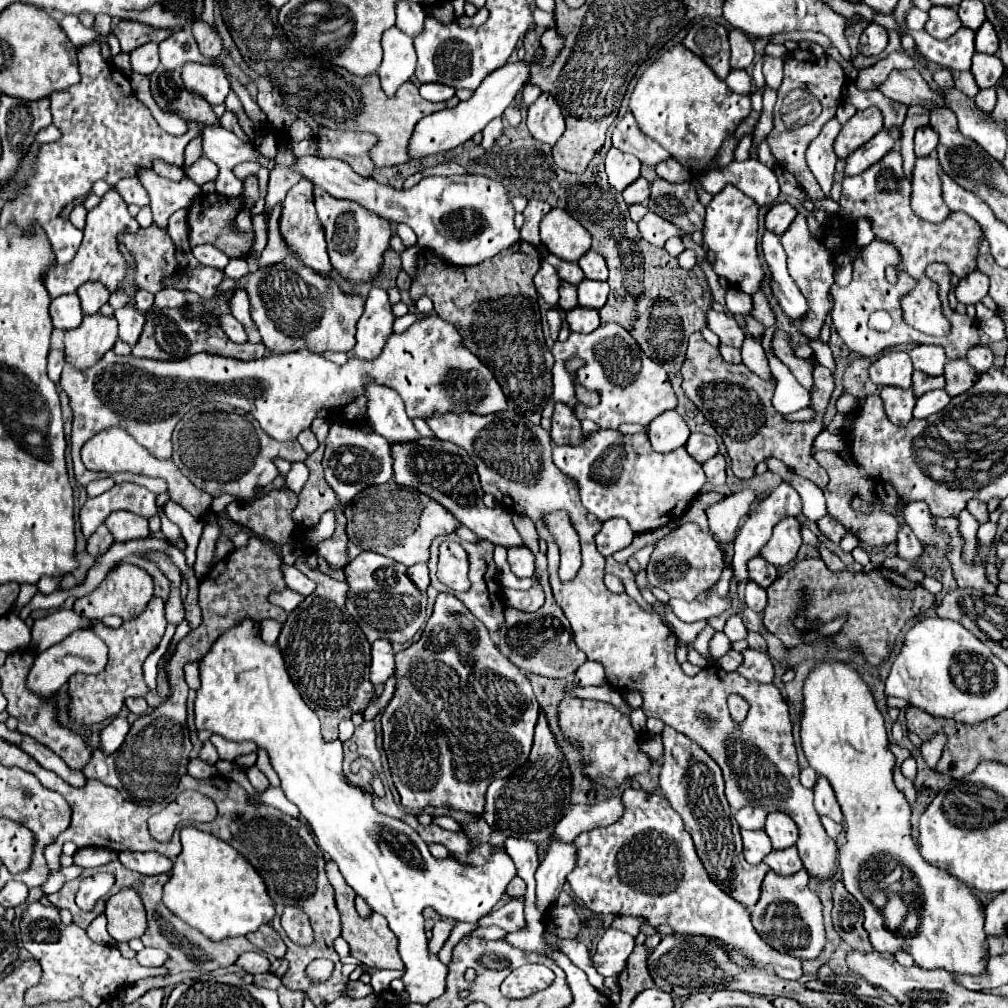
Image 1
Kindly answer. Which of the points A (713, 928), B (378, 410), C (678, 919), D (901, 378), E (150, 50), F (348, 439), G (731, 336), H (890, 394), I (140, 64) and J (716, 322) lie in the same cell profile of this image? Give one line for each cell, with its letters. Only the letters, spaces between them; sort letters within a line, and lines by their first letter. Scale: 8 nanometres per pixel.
A C
B
D
E I
F
G J
H

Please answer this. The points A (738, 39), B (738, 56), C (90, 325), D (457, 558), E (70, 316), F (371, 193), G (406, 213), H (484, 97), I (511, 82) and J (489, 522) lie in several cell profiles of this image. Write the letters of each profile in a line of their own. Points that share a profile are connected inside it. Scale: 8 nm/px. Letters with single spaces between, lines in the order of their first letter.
A B
C
D
E
F G
H I
J

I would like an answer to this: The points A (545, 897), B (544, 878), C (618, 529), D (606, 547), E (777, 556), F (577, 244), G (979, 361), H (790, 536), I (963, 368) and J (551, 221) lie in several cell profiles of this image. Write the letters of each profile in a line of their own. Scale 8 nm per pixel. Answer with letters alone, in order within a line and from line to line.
A B
C D
E H
F J
G
I

